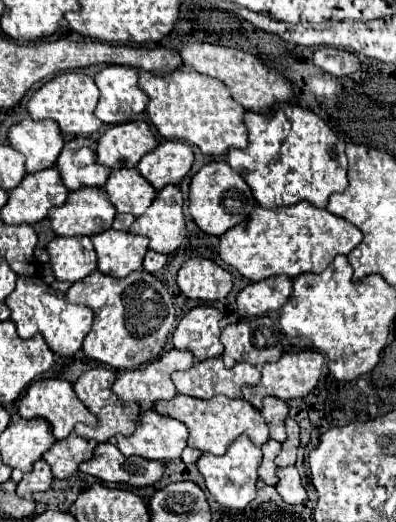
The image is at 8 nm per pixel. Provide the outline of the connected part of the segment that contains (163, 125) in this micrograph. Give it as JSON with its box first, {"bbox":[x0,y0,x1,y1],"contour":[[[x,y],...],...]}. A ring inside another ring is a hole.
{"bbox":[138,69,248,155],"contour":[[[176,69],[168,75],[144,71],[140,73],[138,87],[148,95],[146,115],[164,139],[180,139],[188,145],[198,145],[206,155],[222,155],[228,147],[244,149],[248,143],[248,131],[242,119],[244,107],[232,101],[224,83],[196,71]]]}

